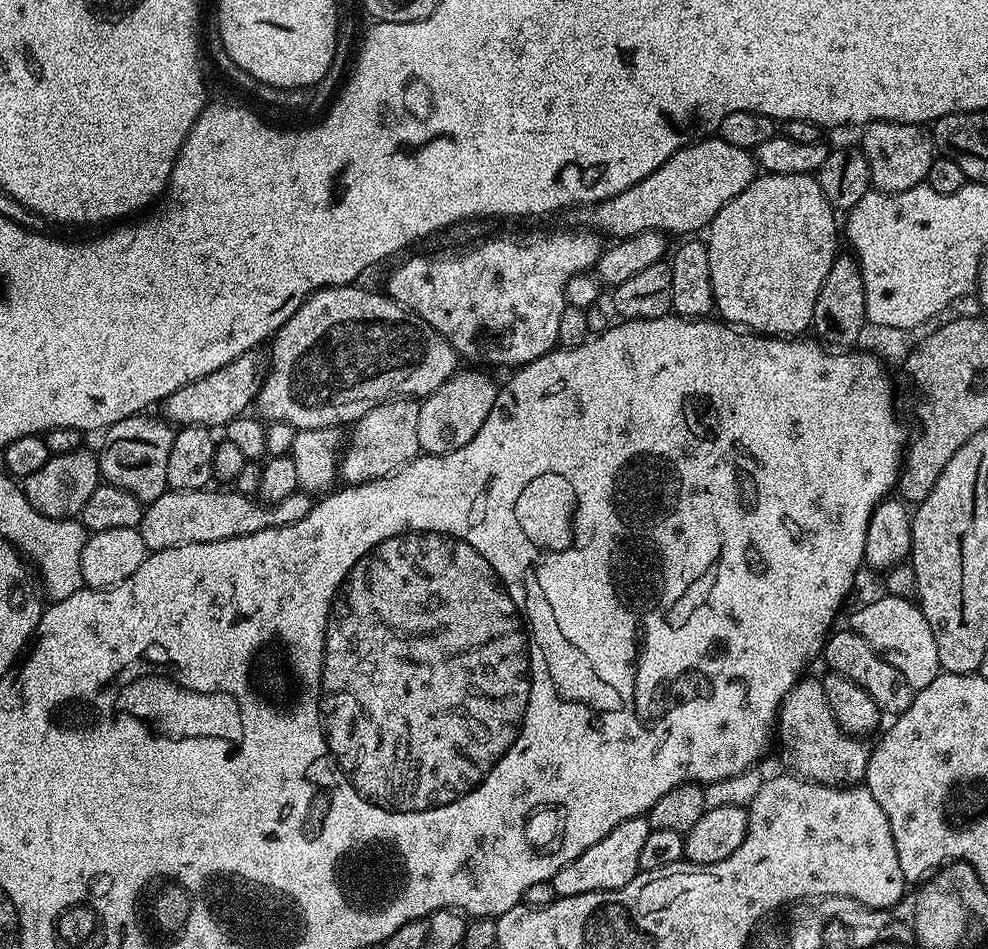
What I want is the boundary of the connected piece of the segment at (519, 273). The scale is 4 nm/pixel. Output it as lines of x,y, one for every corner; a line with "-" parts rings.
587,231
512,232
509,236
492,236
461,252
412,256
389,274
386,295
438,330
444,339
451,340
457,357
464,359
465,356
476,366
501,364
507,370
515,370
557,347
558,322
565,306
566,284
575,275
587,273
602,251
601,237
595,231

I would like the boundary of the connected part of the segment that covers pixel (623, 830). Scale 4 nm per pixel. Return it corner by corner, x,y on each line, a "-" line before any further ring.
635,816
610,830
602,842
594,842
590,850
586,850
574,862
562,866
558,874
550,881
550,888
556,891
557,897
586,894
587,892
609,892
615,888
626,886
640,871
638,857
642,855
642,845
646,842
650,829
644,816

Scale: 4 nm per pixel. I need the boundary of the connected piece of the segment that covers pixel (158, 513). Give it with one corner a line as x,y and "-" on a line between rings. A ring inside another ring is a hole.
199,488
193,492
167,491
153,504
145,507
139,532
142,542
149,553
170,550
183,544
201,544
202,542
222,542
235,536
249,536
267,528
281,528
287,524
306,518
313,501
309,493
298,490
282,502
265,506
259,499
244,496
241,492
212,492

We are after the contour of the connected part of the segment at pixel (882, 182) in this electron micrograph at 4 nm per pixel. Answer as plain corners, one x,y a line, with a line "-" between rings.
878,120
863,129
859,147
870,162
872,188
882,192
901,192
925,183
934,159
931,135
921,125
899,124
893,120

